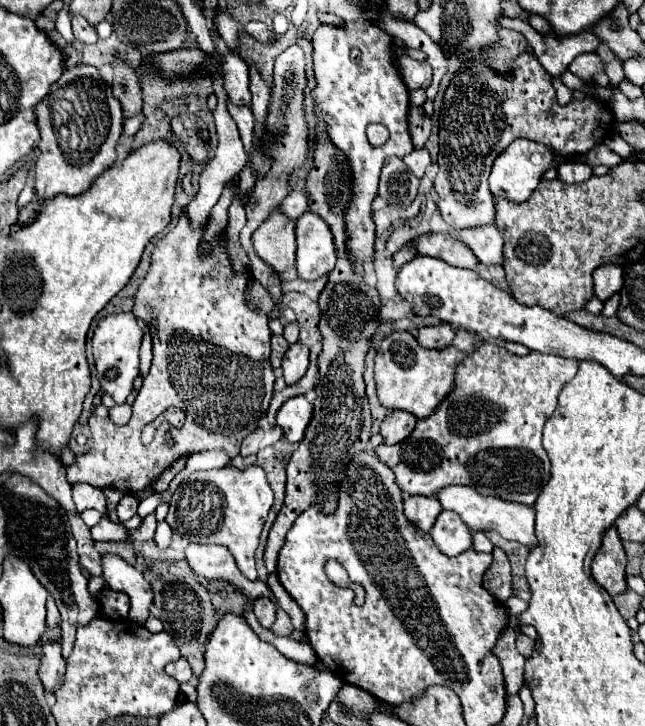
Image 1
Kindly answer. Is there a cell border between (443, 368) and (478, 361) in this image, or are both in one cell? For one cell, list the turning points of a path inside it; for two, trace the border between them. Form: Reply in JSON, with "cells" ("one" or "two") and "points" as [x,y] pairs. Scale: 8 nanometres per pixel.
{"cells":"two","points":[[418,421],[432,416],[435,410],[453,392],[455,389],[457,366],[466,357],[469,357],[471,353]]}

